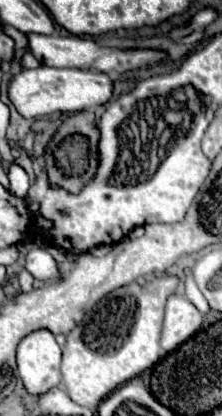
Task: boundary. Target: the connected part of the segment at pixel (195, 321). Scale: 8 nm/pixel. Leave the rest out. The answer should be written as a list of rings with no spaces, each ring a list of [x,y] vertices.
[[[171,294],[165,306],[161,346],[167,352],[173,352],[199,330],[201,322],[203,314],[183,294]]]

